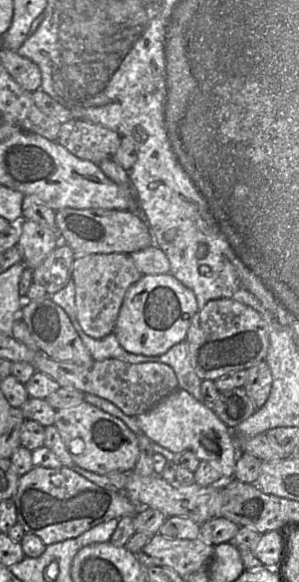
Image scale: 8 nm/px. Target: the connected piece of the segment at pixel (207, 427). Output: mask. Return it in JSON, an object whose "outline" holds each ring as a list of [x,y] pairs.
{"outline":[[[175,390],[150,411],[137,415],[136,418],[141,432],[151,441],[177,455],[191,451],[200,461],[215,465],[224,481],[234,477],[236,462],[243,453],[241,441],[237,440],[232,429],[220,420],[211,407],[198,401],[187,391]]]}

